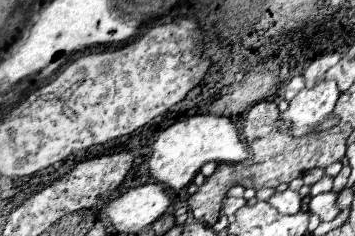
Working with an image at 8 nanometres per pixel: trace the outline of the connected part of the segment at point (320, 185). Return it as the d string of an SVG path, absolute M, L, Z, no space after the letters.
M323 176L319 182L315 182L315 184L311 186L309 196L317 196L317 194L321 194L321 192L329 192L331 188L333 188L333 178L331 178L331 176Z

